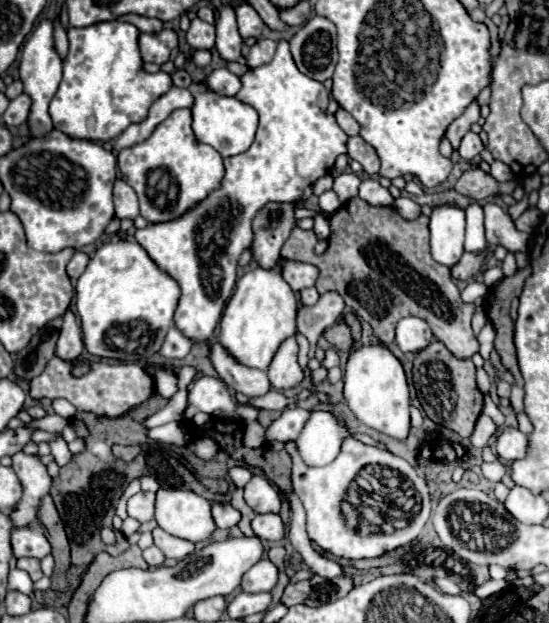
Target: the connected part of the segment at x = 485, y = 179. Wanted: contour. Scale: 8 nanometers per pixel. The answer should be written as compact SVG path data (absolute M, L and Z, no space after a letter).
M474 167L470 171L464 171L462 177L456 183L456 191L462 195L472 197L474 201L486 199L490 195L502 195L502 193L510 193L514 187L514 181L510 183L500 183L496 181L490 173L482 171L480 167Z

